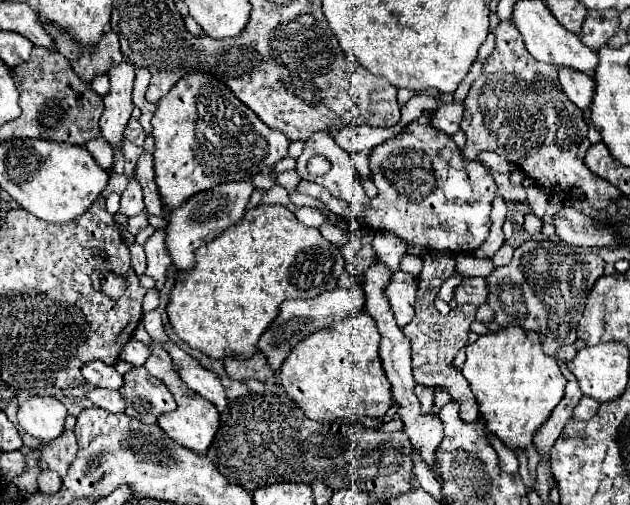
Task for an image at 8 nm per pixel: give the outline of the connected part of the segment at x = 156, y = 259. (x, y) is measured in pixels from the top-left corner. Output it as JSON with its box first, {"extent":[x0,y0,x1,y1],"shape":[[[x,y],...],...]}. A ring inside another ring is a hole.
{"extent":[144,228,170,290],"shape":[[[158,228],[144,244],[144,252],[148,256],[148,268],[146,268],[146,274],[152,276],[156,280],[156,288],[160,290],[162,284],[164,284],[164,276],[166,276],[166,270],[170,266],[170,252],[166,248],[166,232],[162,228]]]}

